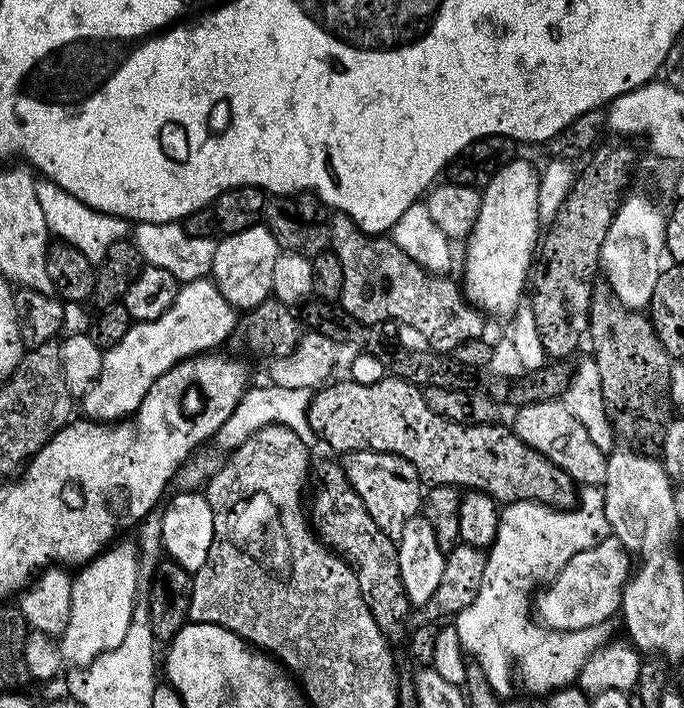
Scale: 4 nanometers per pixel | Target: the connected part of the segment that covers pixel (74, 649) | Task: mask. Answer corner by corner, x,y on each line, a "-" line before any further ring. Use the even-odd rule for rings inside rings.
117,543
87,562
73,575
70,600
70,622
57,641
39,630
29,631
24,653
29,677
52,680
62,675
68,667
85,668
101,652
122,644
136,613
136,598
140,584
139,547
135,544

